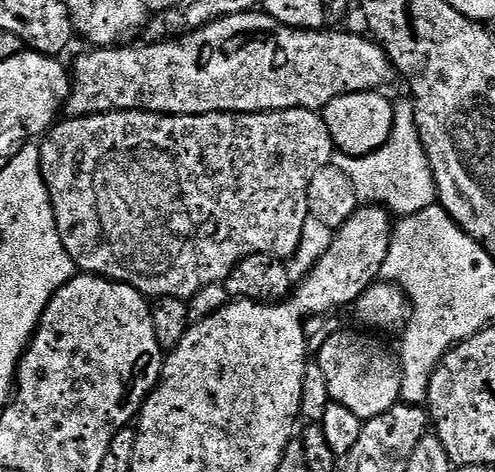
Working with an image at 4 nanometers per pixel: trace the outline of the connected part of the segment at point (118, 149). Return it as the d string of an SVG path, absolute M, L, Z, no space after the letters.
M291 107L285 111L257 111L255 113L219 111L209 115L159 115L156 111L107 111L101 115L77 115L75 117L61 118L59 122L49 127L43 138L39 140L38 146L40 149L40 172L44 178L46 189L50 193L50 201L54 209L58 233L62 237L62 245L66 249L66 253L70 253L70 257L76 262L77 268L81 272L90 275L103 275L105 279L114 279L117 283L130 285L141 295L151 297L153 300L158 300L162 297L178 297L185 301L191 299L194 293L198 293L198 289L202 289L206 285L223 283L228 278L229 273L246 257L251 255L272 255L275 259L287 261L294 253L294 249L298 249L298 241L302 238L302 225L306 225L306 221L310 217L308 214L310 181L314 181L314 173L318 173L318 169L331 164L334 154L330 129L326 129L326 121L323 114L319 110L307 111L305 107Z

